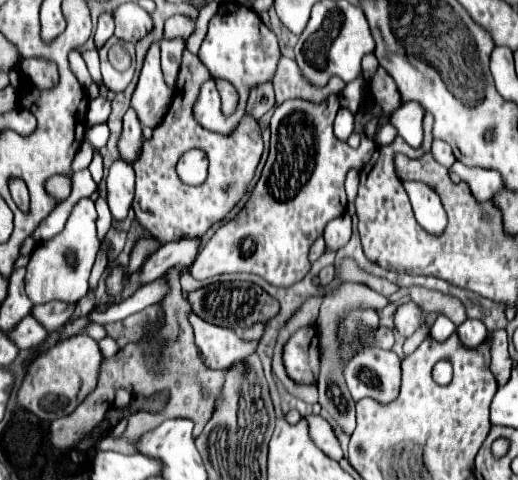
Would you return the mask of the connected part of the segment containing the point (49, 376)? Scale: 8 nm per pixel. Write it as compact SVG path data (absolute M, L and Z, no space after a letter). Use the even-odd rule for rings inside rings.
M76 335L72 339L66 339L42 353L28 367L26 379L18 391L18 403L46 421L66 417L96 389L102 361L104 355L98 347L98 341L92 337Z

